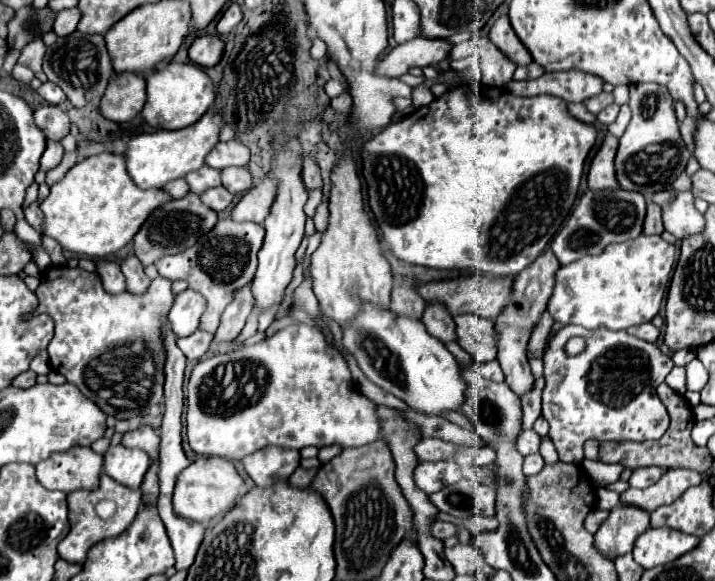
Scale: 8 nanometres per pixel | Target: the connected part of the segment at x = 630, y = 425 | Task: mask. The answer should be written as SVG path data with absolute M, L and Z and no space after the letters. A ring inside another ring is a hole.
M571 324L555 334L545 352L547 384L543 388L543 416L549 422L549 436L561 462L581 466L587 440L645 442L659 440L667 432L669 416L655 388L675 364L657 344L635 338L625 330L613 332L597 328L591 332ZM571 336L583 336L587 340L587 350L569 358L565 354L565 344Z

